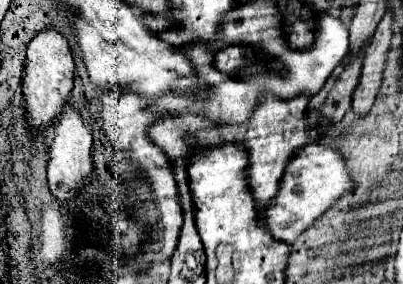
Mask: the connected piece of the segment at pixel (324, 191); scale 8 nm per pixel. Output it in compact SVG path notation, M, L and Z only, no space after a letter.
M312 142L302 146L294 154L294 160L286 166L280 182L280 190L276 198L270 202L270 206L266 208L270 234L276 240L292 246L298 240L298 236L308 226L312 226L312 222L320 218L350 188L352 188L350 168L346 164L346 158L336 148L324 142Z

